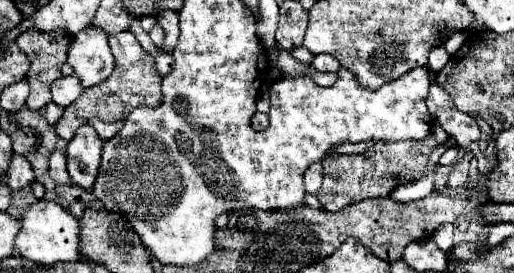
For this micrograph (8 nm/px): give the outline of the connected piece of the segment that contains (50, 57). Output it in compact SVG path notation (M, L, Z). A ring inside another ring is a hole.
M27 29L19 35L17 45L29 57L31 69L27 81L31 85L31 95L27 107L43 109L51 101L49 83L61 75L61 65L67 61L67 47L71 43L67 31L35 31Z

